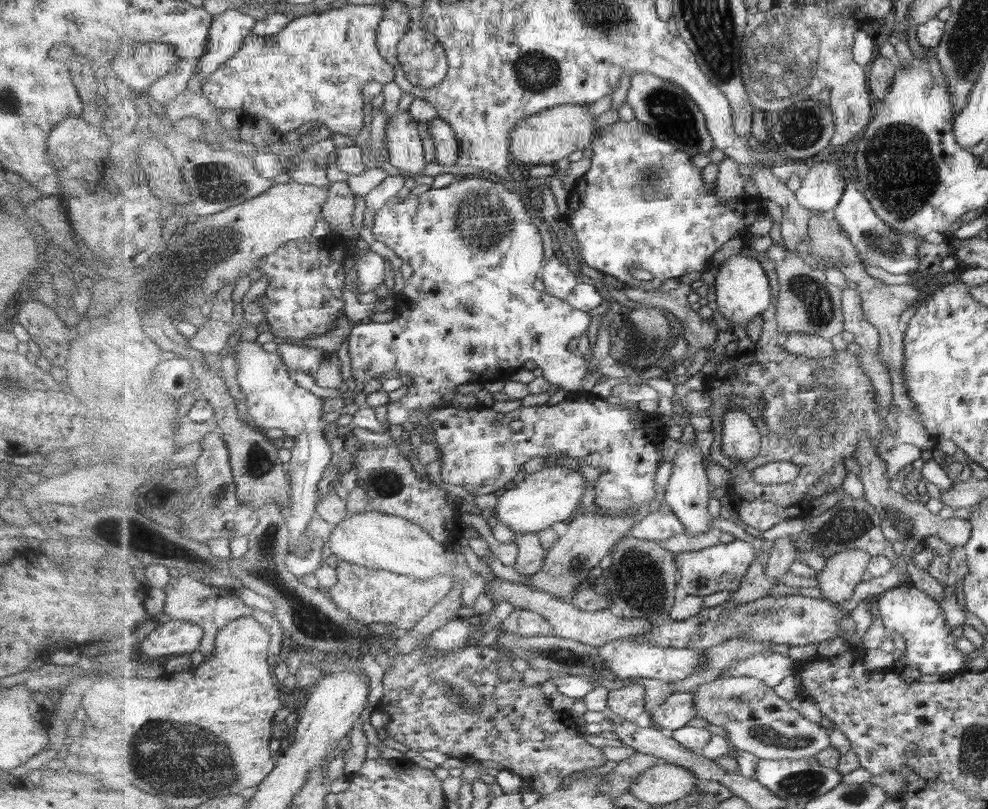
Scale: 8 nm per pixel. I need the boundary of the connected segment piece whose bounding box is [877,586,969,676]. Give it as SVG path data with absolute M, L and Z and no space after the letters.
M896 587L887 589L877 596L878 610L883 616L886 628L896 631L905 640L905 654L900 659L904 666L918 664L918 670L923 674L958 674L967 668L969 658L958 650L955 642L959 637L952 634L960 628L948 626L945 615L938 604L938 600L931 598L927 592L915 587Z

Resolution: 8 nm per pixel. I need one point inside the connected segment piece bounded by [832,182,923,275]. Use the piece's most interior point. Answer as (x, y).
(879, 244)

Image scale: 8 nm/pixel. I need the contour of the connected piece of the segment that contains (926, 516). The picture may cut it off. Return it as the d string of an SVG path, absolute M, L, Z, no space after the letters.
M862 430L860 436L860 445L856 448L854 458L857 460L861 474L859 479L864 486L866 500L879 512L882 519L882 529L887 540L891 542L910 542L919 541L926 536L937 536L953 546L964 547L972 536L972 524L970 519L959 520L952 517L943 520L941 516L935 516L929 512L927 506L919 504L918 501L911 502L899 492L895 492L889 486L887 478L887 462L880 458L879 452L876 451L876 441L868 436L865 430Z

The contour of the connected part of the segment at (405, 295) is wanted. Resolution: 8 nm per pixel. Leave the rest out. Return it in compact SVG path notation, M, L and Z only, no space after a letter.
M469 176L465 178L456 178L446 187L430 188L428 191L418 195L410 194L407 198L395 196L376 214L374 228L372 229L374 236L377 240L385 242L405 263L409 264L413 268L413 273L405 280L402 291L397 295L398 308L396 312L398 315L392 321L384 323L373 321L370 323L357 322L352 326L348 344L350 346L349 354L353 364L354 378L359 382L371 382L371 380L379 378L383 372L391 372L391 370L409 374L409 392L401 400L390 402L387 406L386 420L391 425L401 426L403 422L409 420L409 415L413 414L413 411L419 410L419 408L426 416L429 416L431 411L439 409L439 407L451 406L451 397L457 393L459 385L472 382L506 381L517 370L523 369L523 364L527 360L533 360L536 366L543 370L543 375L549 382L561 386L565 391L573 392L578 390L580 386L586 387L583 378L587 374L588 361L585 357L579 355L573 349L573 346L577 338L583 336L587 332L587 328L591 326L592 316L579 310L565 299L557 298L547 293L546 290L539 291L535 288L535 282L541 278L541 268L544 268L545 244L543 244L541 234L539 234L539 228L533 226L533 222L531 222L533 218L529 214L530 204L527 202L526 196L513 190L503 180L493 182L493 180L483 180L483 178L469 178Z

